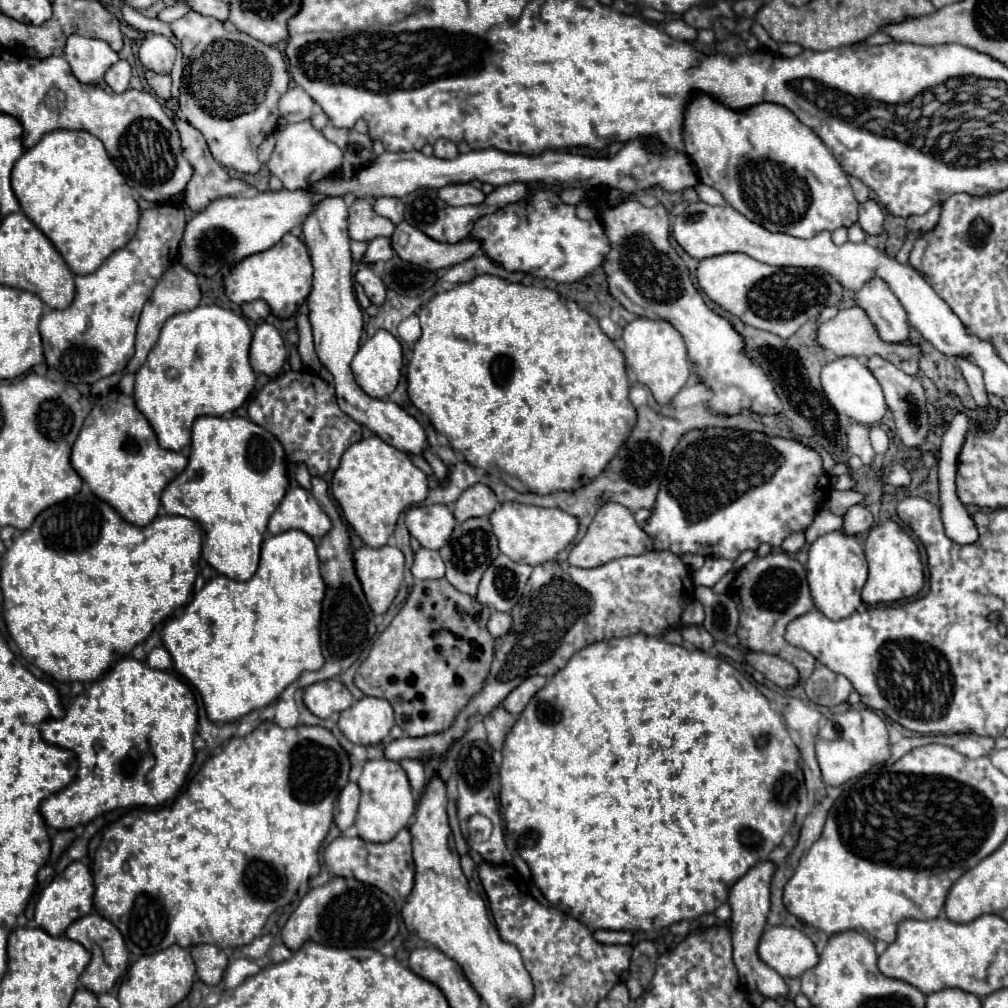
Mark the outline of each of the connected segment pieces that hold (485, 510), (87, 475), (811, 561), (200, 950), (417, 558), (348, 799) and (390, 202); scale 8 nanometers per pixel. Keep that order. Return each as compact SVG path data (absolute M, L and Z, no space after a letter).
M474 484L474 486L466 488L460 494L460 498L456 500L454 516L458 522L464 522L466 518L474 518L474 516L490 516L494 512L496 504L498 504L498 500L488 486Z
M118 390L102 396L90 410L72 446L70 462L90 490L134 526L148 526L156 518L162 490L188 464L180 452L158 446L156 434L144 414L134 406L134 398Z
M830 532L820 536L808 550L806 564L806 582L810 586L812 600L816 608L828 616L830 620L848 618L862 604L860 590L866 582L868 566L864 558L864 550L854 536L846 536L842 532Z
M198 944L190 948L192 958L196 962L196 974L204 984L218 984L228 966L228 958L224 950L210 944Z
M420 548L414 552L414 564L412 564L412 574L418 580L428 580L428 578L442 578L444 576L444 562L436 550Z
M348 782L336 802L338 814L334 814L334 820L342 832L354 824L356 812L358 812L358 802L360 802L360 788L356 782Z
M376 198L374 200L374 210L380 216L392 220L394 224L400 224L404 220L404 204L398 198Z

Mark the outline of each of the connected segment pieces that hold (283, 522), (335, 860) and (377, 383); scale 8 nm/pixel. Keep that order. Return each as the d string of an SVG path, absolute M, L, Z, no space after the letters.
M300 486L286 492L284 500L268 522L268 530L272 534L280 534L286 530L302 530L312 538L322 538L330 530L330 526L330 518L318 506L312 492Z
M402 828L390 842L384 844L372 844L364 842L362 838L340 836L326 846L322 856L332 874L342 878L358 878L360 882L386 890L386 894L390 894L392 898L406 898L414 886L414 862L408 828Z
M378 330L368 338L352 360L356 382L372 398L388 398L396 390L400 368L402 346L388 330Z

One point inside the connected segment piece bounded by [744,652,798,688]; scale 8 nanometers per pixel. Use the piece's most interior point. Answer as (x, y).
(779, 671)

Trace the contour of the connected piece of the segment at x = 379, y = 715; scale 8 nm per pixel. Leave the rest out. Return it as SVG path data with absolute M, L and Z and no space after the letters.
M364 696L340 714L338 728L354 744L372 746L388 738L394 726L394 712L390 702L382 698Z

